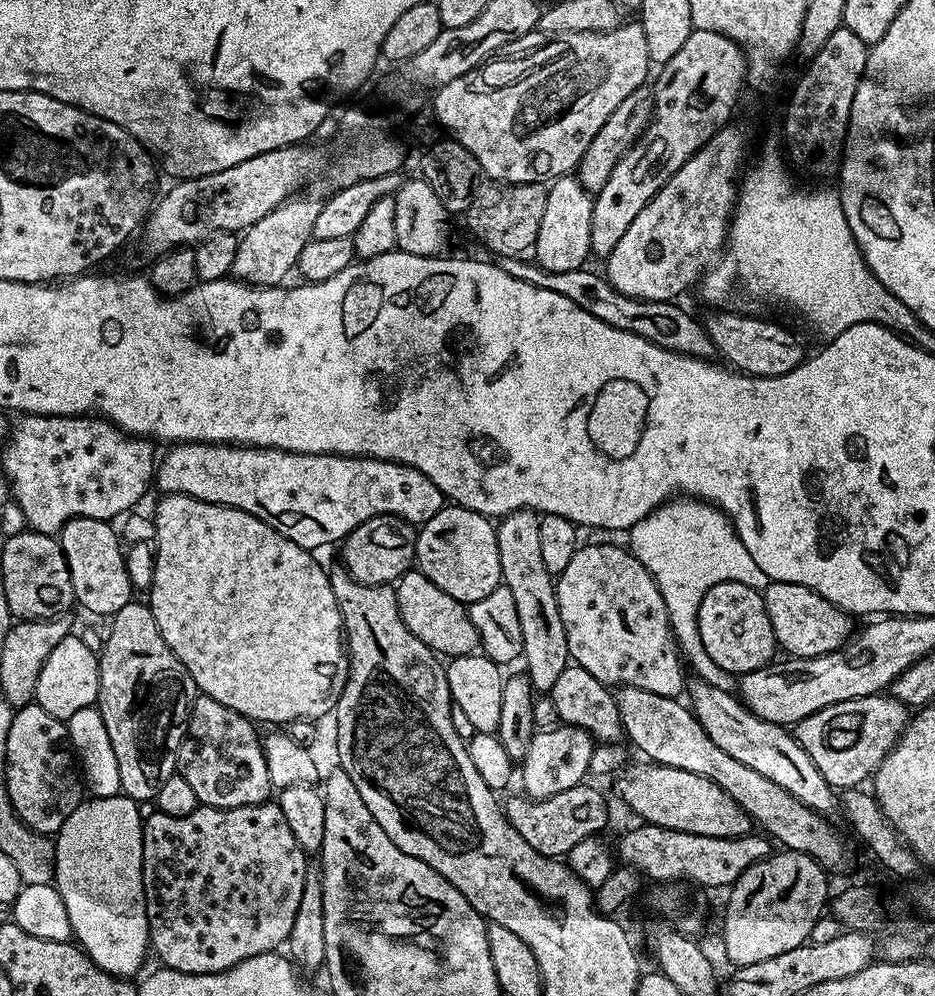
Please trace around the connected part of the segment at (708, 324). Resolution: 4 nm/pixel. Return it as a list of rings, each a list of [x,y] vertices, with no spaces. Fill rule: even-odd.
[[[712,310],[708,317],[703,317],[702,325],[710,342],[714,342],[717,353],[722,357],[735,371],[744,372],[747,376],[765,376],[774,378],[782,374],[790,374],[806,358],[804,344],[798,340],[788,329],[780,324],[775,324],[772,320],[759,320],[756,316],[723,316],[723,311]]]

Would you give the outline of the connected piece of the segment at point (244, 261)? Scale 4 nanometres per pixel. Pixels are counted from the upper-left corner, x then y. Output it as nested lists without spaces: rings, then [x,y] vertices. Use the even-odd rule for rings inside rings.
[[[305,191],[282,202],[266,218],[258,218],[254,226],[245,228],[239,237],[238,254],[234,254],[234,266],[231,275],[243,284],[253,284],[263,288],[274,288],[285,283],[284,280],[299,265],[302,250],[312,240],[314,221],[318,210],[322,210],[324,200],[314,193]]]

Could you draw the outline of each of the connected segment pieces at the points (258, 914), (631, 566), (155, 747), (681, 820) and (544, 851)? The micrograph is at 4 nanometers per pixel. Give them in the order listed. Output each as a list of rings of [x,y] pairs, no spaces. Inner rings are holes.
[[[265,802],[238,806],[237,808],[210,808],[197,806],[185,816],[171,816],[156,810],[144,820],[144,845],[142,862],[144,863],[144,897],[148,915],[148,938],[151,951],[156,952],[159,963],[165,968],[173,968],[186,974],[214,974],[230,970],[246,958],[254,958],[263,952],[275,952],[287,941],[290,926],[294,926],[294,914],[298,914],[298,902],[302,898],[302,886],[306,886],[306,874],[310,867],[310,856],[298,846],[290,822],[282,815],[279,803]]]
[[[588,544],[577,547],[574,558],[570,558],[570,563],[566,565],[566,570],[562,570],[560,575],[554,580],[556,588],[556,598],[558,611],[561,614],[563,628],[566,629],[566,646],[569,657],[574,661],[575,667],[585,668],[598,682],[609,686],[619,686],[622,688],[637,688],[638,690],[650,690],[650,694],[662,694],[663,696],[679,697],[685,691],[686,679],[684,680],[685,665],[682,663],[680,646],[676,642],[676,635],[672,633],[670,618],[666,610],[666,602],[662,602],[660,588],[652,580],[652,575],[638,562],[638,558],[627,547],[619,548],[616,544]]]
[[[133,602],[122,606],[111,617],[112,629],[106,632],[103,648],[98,653],[100,662],[100,695],[98,707],[106,724],[114,755],[118,760],[121,775],[120,791],[137,802],[155,801],[158,790],[166,783],[166,778],[177,775],[178,757],[184,737],[188,735],[188,716],[192,713],[192,701],[198,693],[196,683],[190,678],[186,666],[166,646],[154,622],[154,614],[147,603]]]
[[[640,762],[644,764],[636,764],[625,767],[623,771],[615,777],[616,788],[620,791],[620,796],[624,799],[624,804],[633,812],[636,816],[641,816],[639,819],[645,824],[653,824],[659,828],[673,828],[679,832],[685,832],[686,834],[702,834],[703,836],[709,836],[710,838],[738,838],[739,836],[747,836],[753,831],[754,821],[748,816],[746,810],[738,802],[734,802],[734,798],[730,798],[730,794],[726,794],[726,790],[722,790],[722,786],[718,786],[718,782],[710,782],[710,778],[702,778],[702,774],[690,774],[690,770],[678,770],[677,768],[671,768],[665,764],[653,764],[651,762]]]
[[[585,782],[574,786],[570,790],[562,790],[562,794],[554,794],[545,800],[533,800],[523,795],[512,796],[503,801],[504,817],[538,850],[538,854],[553,858],[567,857],[578,842],[586,838],[603,833],[603,828],[608,824],[608,804],[604,796],[596,788],[591,788],[591,783]]]

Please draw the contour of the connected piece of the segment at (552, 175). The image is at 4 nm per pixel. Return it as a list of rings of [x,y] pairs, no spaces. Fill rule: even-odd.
[[[621,22],[615,28],[605,32],[541,32],[539,30],[527,32],[525,36],[511,40],[509,44],[503,44],[494,56],[495,58],[489,59],[486,64],[486,68],[496,72],[492,76],[492,84],[480,84],[481,69],[471,68],[466,74],[441,84],[435,89],[436,116],[440,119],[441,126],[448,131],[445,133],[462,146],[466,146],[466,150],[470,150],[470,154],[474,154],[474,158],[480,164],[481,173],[487,179],[500,180],[504,184],[539,184],[551,182],[558,176],[569,175],[579,165],[582,154],[586,154],[590,142],[594,142],[598,130],[602,130],[602,126],[606,126],[606,118],[610,118],[610,114],[614,114],[614,110],[618,110],[618,106],[622,106],[622,102],[626,102],[626,98],[630,98],[630,94],[634,94],[634,90],[645,87],[644,79],[648,76],[648,68],[650,69],[648,51],[646,50],[646,34],[638,22],[632,22],[632,24]],[[504,71],[517,72],[520,77],[517,80],[508,80],[504,84],[504,76],[500,73]]]

